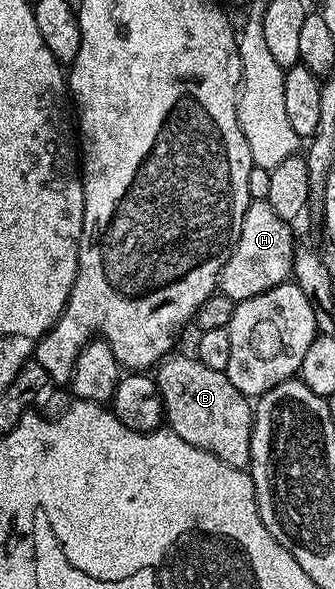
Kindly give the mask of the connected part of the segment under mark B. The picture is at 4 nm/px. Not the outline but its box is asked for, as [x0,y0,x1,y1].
[153,355,255,469]

